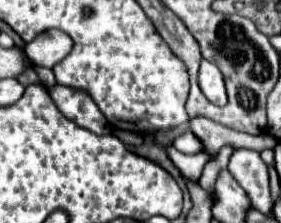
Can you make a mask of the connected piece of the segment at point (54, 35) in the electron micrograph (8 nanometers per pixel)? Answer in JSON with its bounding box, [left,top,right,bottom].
[26,30,72,68]

